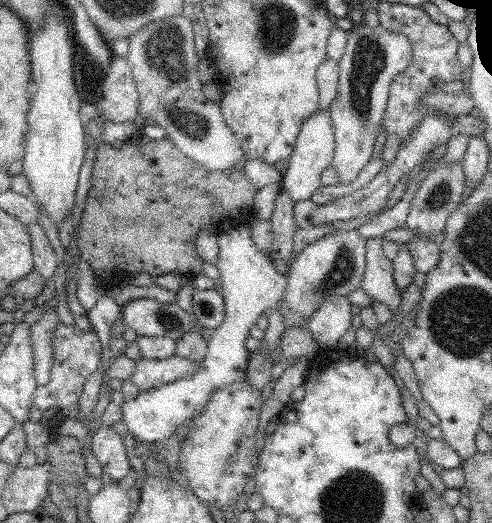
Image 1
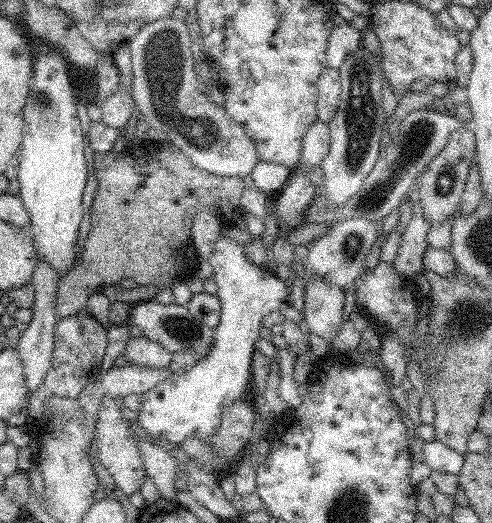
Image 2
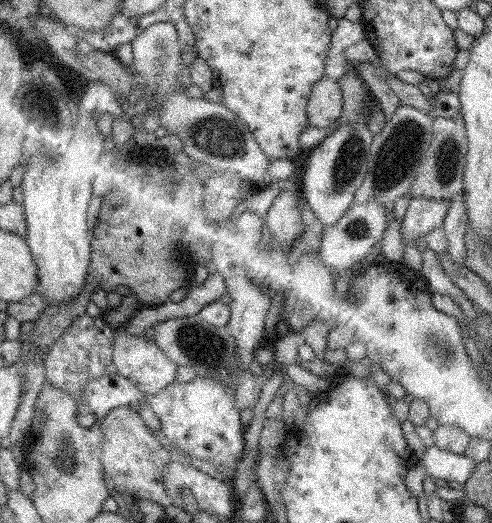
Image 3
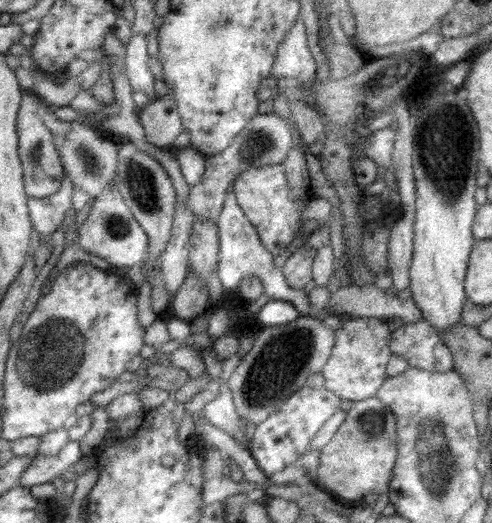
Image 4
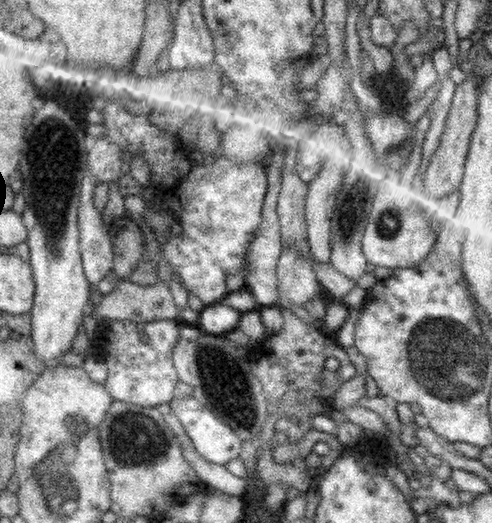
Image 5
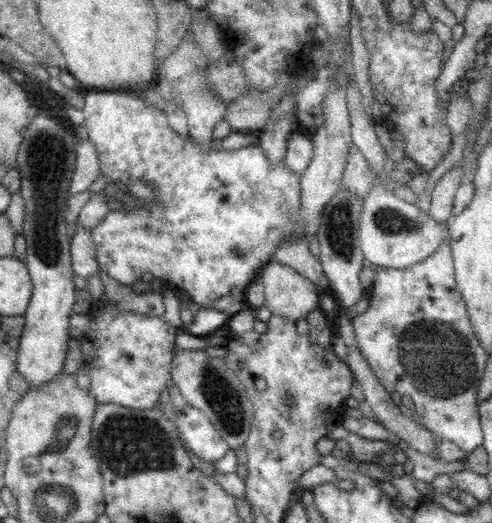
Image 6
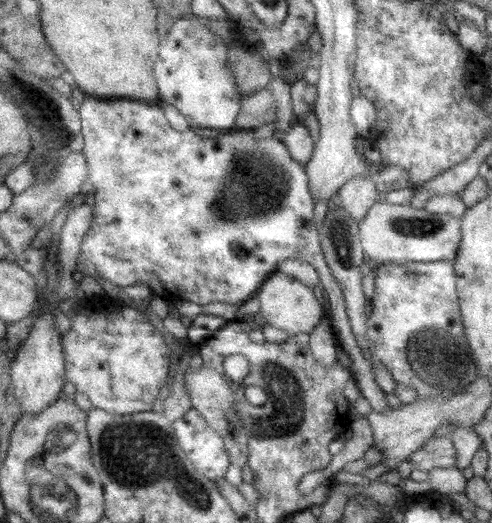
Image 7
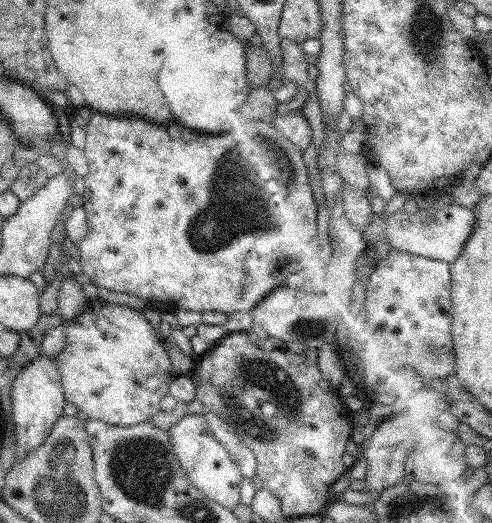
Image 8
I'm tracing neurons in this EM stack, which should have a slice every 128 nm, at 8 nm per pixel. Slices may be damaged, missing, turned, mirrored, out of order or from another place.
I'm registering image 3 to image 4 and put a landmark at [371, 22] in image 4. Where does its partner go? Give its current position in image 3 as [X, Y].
[114, 18]

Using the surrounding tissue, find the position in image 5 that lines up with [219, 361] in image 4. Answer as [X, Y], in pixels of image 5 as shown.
[279, 364]

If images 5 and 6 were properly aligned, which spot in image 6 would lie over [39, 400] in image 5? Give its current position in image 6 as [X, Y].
[32, 397]

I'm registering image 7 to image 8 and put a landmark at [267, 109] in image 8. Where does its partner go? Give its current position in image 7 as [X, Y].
[271, 115]

